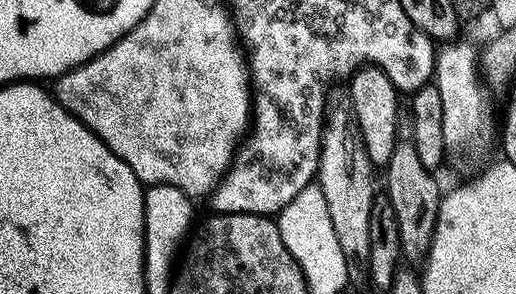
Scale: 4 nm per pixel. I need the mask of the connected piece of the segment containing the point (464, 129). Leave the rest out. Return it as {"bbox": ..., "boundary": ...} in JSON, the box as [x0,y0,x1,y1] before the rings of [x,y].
{"bbox":[434,42,498,172],"boundary":[[[445,42],[437,50],[434,86],[438,89],[438,97],[442,97],[442,137],[447,162],[464,171],[475,172],[485,162],[483,159],[492,142],[495,139],[497,142],[498,119],[492,116],[493,96],[480,73],[477,44],[460,42]]]}

